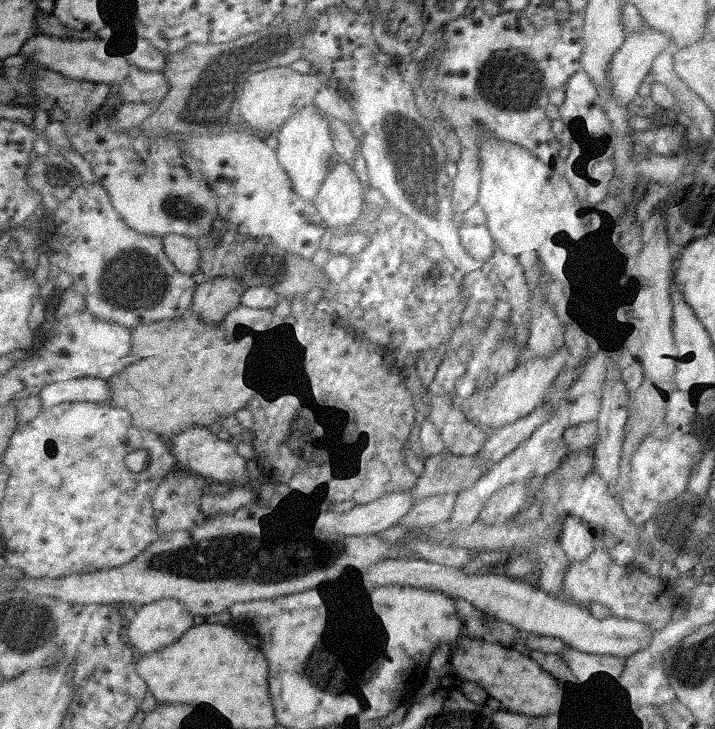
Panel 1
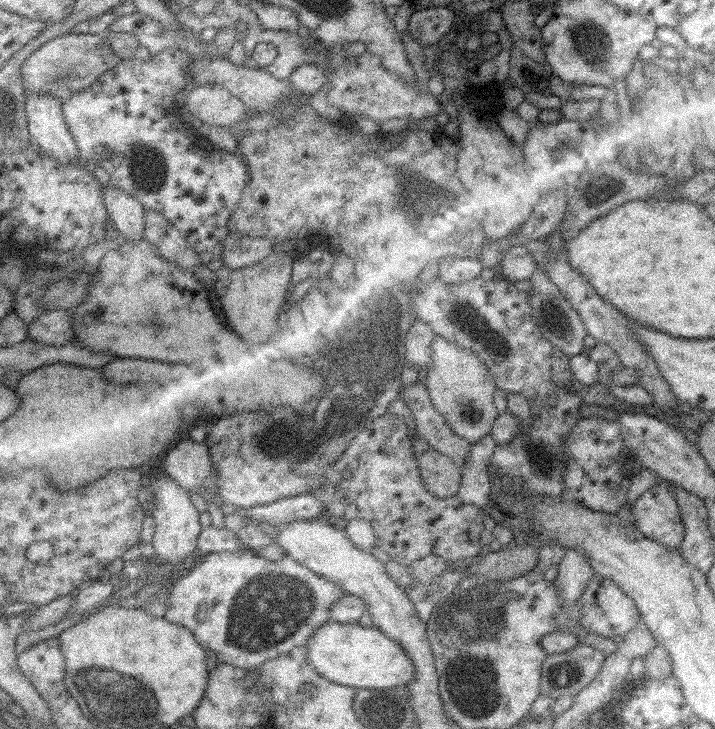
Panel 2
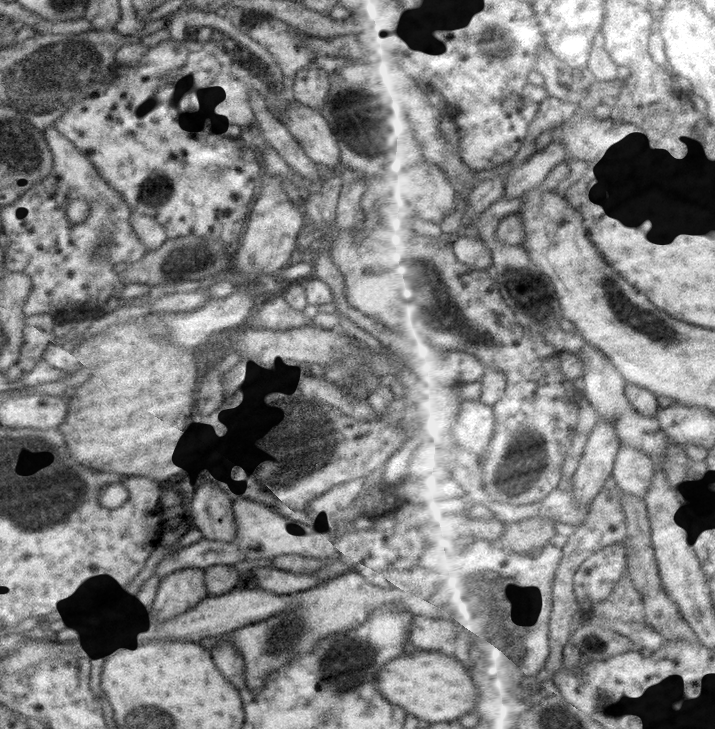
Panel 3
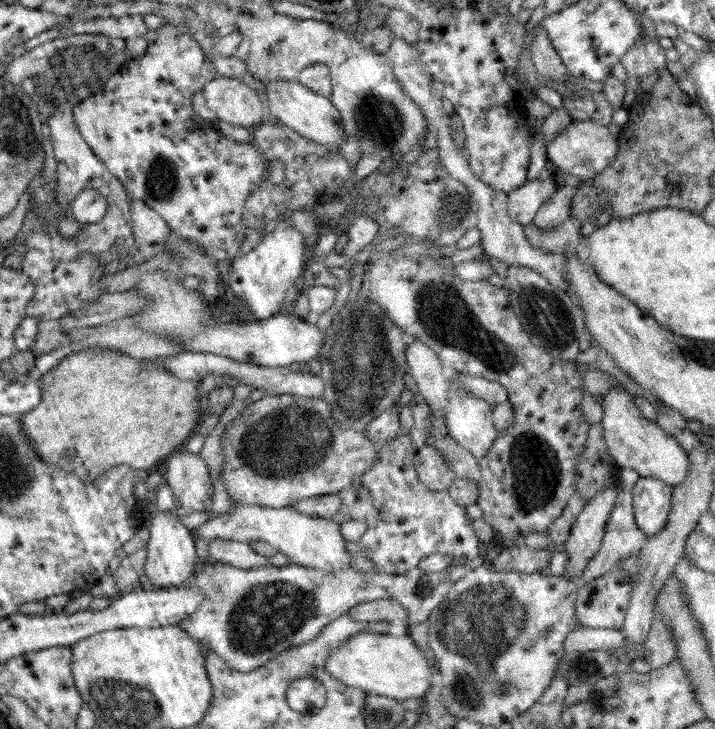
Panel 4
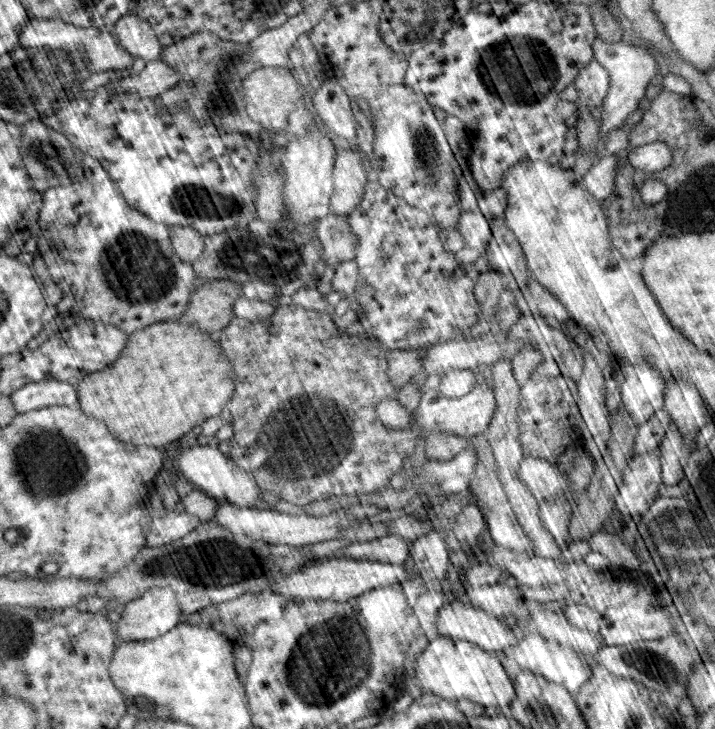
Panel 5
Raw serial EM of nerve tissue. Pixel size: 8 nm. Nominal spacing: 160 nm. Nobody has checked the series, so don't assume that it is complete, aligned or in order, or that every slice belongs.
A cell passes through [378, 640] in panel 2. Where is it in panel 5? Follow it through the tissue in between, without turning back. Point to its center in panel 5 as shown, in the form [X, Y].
[451, 668]

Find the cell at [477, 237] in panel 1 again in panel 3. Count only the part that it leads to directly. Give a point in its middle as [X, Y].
[431, 196]

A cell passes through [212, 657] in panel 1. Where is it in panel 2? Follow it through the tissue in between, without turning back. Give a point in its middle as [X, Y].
[122, 665]

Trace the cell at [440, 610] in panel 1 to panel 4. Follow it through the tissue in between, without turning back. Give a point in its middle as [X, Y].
[242, 703]

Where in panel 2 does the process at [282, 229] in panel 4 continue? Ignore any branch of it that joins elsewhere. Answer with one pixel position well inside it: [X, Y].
[251, 299]

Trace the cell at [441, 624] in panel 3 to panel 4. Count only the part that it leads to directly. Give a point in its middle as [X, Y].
[388, 610]

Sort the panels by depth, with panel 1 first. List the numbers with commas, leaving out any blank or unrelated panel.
1, 5, 3, 4, 2

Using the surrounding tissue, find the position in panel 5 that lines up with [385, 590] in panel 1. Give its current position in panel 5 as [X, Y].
[371, 594]

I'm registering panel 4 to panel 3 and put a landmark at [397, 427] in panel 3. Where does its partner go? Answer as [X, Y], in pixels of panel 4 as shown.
[408, 426]

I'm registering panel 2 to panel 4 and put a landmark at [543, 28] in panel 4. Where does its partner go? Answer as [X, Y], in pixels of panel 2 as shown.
[536, 31]

